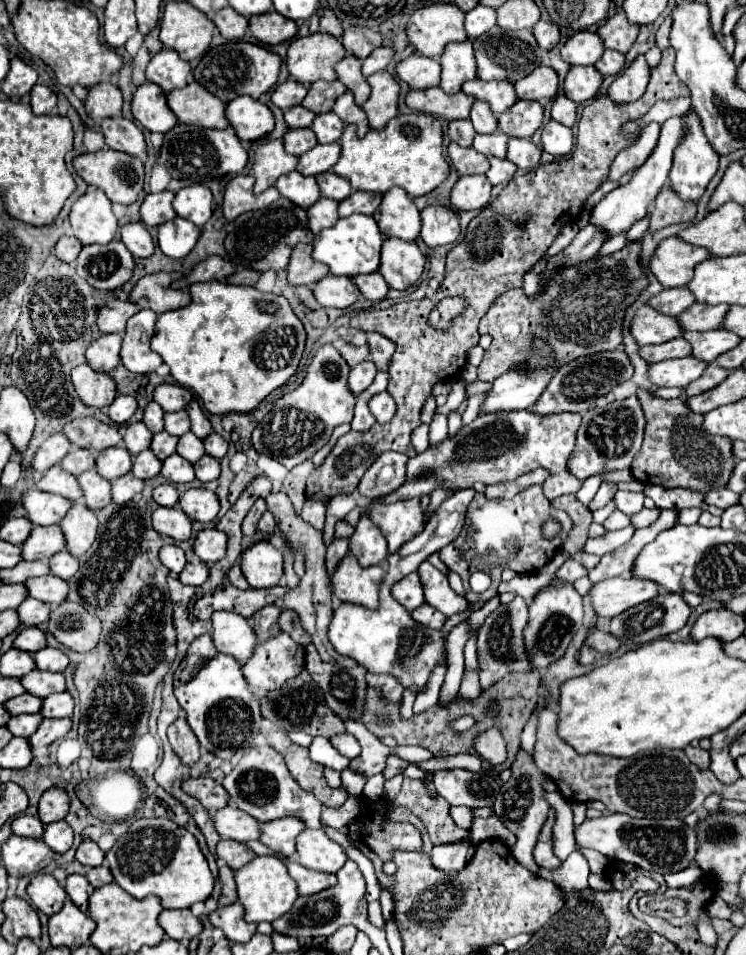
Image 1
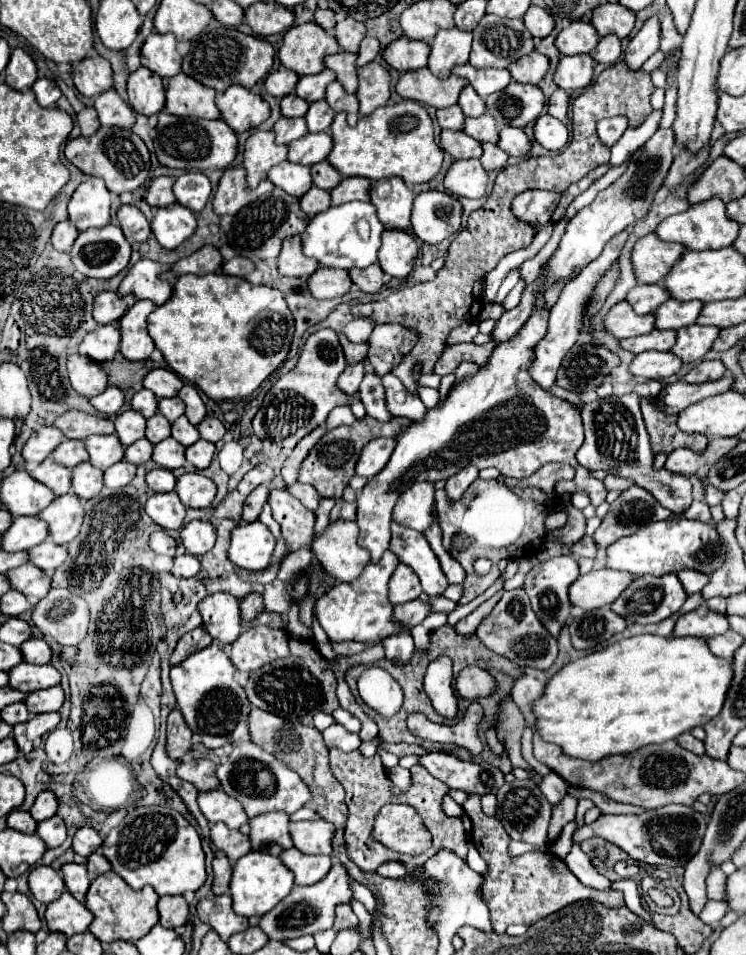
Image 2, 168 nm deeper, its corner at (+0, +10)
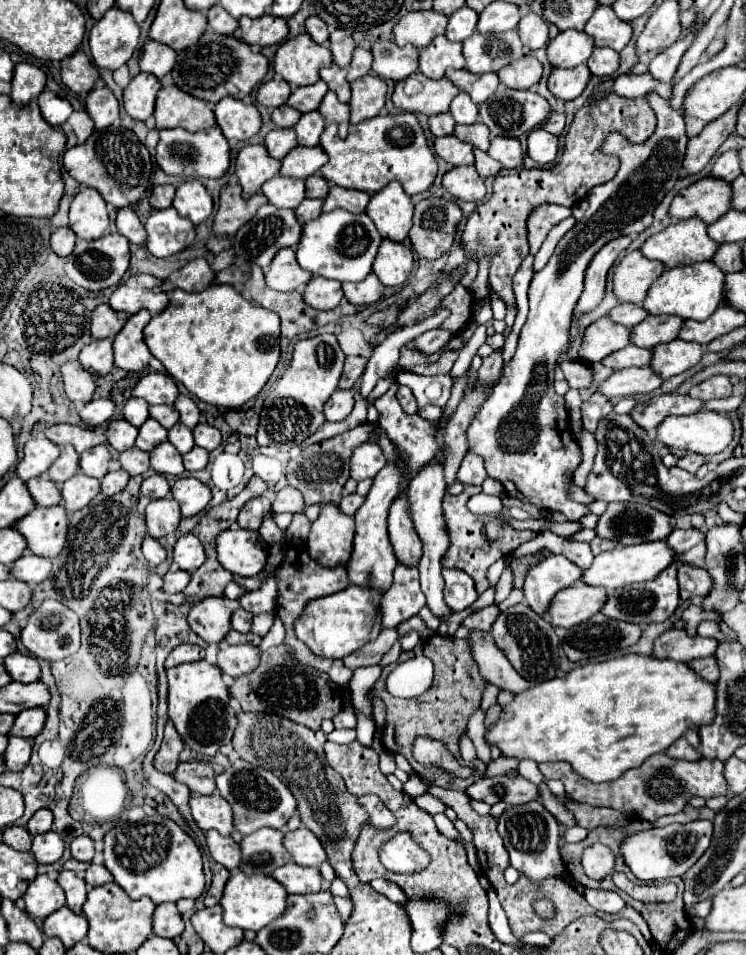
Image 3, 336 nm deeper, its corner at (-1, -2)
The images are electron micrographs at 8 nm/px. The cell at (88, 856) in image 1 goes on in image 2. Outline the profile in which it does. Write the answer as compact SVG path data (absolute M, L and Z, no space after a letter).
M81 827L73 837L73 851L79 855L89 857L93 851L101 847L101 837L93 827Z

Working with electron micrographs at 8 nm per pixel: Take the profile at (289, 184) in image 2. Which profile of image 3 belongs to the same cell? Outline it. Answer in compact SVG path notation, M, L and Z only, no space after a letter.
M272 177L262 185L262 193L268 197L268 201L276 207L296 209L304 199L304 181L302 179L290 179L290 177Z

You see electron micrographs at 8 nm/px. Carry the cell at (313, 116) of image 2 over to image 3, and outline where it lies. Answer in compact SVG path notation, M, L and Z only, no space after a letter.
M318 111L304 113L302 119L298 121L298 125L294 127L294 131L298 135L298 143L306 145L306 147L318 145L324 127L326 127L326 121L324 121L322 113L318 113Z

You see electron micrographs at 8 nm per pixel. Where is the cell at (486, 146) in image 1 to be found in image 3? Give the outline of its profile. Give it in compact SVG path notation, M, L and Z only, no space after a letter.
M472 123L472 125L456 125L454 129L454 135L464 141L464 143L470 143L482 151L488 149L490 145L490 133L488 133L488 127L484 123Z

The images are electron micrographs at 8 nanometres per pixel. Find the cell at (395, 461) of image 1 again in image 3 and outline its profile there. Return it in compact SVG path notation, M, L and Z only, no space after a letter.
M360 445L354 453L352 453L352 461L350 461L350 477L354 481L362 481L362 479L374 479L376 473L386 465L386 457L384 451L378 445Z

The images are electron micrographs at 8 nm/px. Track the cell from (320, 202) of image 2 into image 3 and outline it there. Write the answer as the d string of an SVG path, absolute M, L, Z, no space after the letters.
M304 199L296 209L296 217L302 225L320 217L320 213L322 213L322 201L320 199Z

